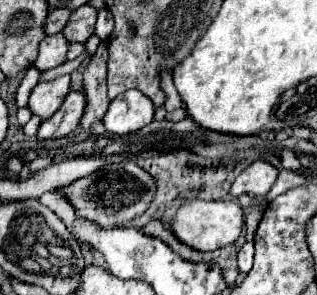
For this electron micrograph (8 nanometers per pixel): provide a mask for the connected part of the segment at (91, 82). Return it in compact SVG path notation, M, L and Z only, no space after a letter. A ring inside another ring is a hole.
M102 41L95 56L89 60L89 66L83 72L83 90L87 94L87 108L85 116L81 120L81 128L89 130L95 122L101 122L107 108L109 108L109 96L107 96L107 43Z

